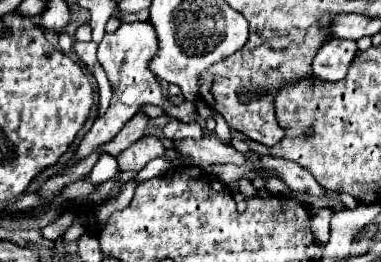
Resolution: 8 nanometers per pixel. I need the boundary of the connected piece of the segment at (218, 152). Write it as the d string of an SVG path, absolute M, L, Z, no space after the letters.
M204 137L202 141L176 141L174 147L178 149L178 155L188 155L192 159L192 165L206 169L208 165L248 165L248 157L240 151L236 151L232 145L218 141L214 137Z

